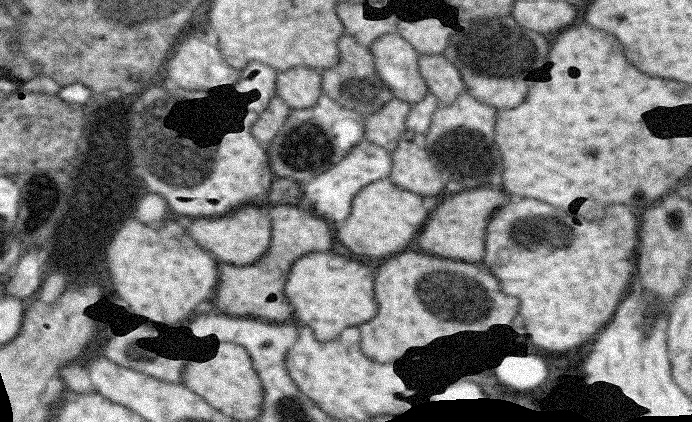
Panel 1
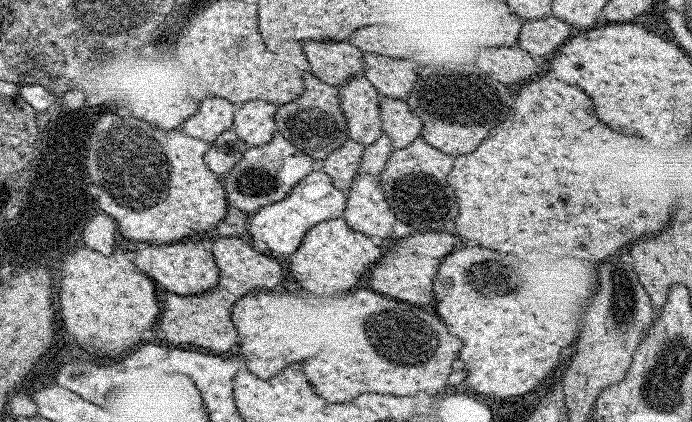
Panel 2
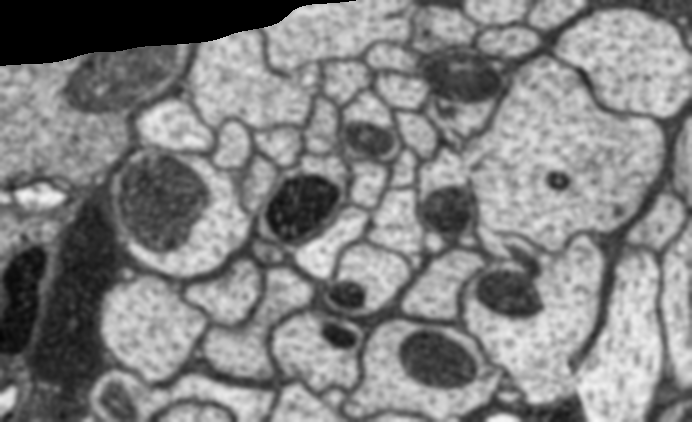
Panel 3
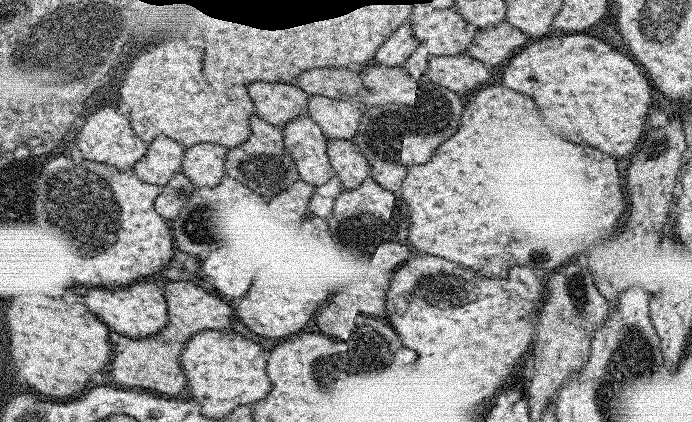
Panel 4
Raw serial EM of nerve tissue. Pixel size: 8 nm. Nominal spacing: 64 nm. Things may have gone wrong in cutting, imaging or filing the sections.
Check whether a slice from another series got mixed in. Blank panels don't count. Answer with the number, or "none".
none

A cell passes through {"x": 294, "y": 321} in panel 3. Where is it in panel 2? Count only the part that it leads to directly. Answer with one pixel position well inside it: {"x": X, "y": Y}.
{"x": 275, "y": 329}

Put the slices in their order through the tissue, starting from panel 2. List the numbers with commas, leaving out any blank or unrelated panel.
2, 4, 1, 3

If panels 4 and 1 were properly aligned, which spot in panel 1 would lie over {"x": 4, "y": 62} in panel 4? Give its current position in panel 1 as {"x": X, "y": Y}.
{"x": 97, "y": 1}

